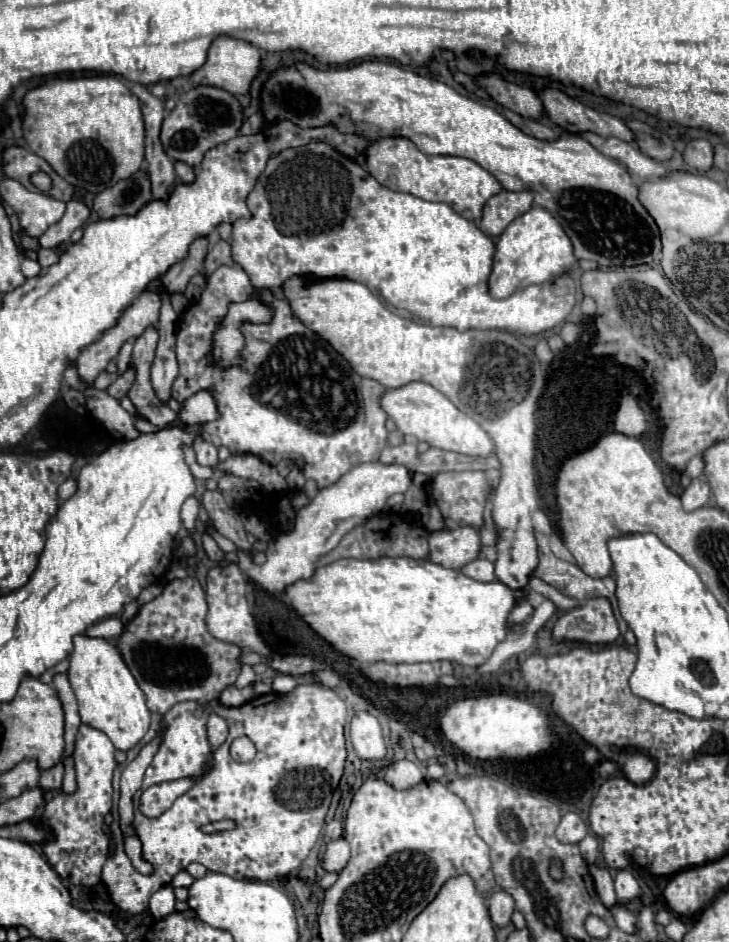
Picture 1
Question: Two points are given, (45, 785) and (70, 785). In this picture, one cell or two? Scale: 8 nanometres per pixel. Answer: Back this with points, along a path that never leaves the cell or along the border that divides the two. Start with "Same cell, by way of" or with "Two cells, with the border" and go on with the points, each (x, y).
Two cells, with the border (61, 792), (61, 786), (63, 785), (63, 776), (65, 771), (64, 761)

